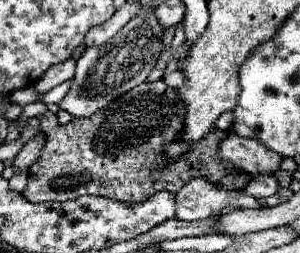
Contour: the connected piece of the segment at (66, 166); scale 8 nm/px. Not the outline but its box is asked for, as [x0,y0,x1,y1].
[24,80,236,204]

